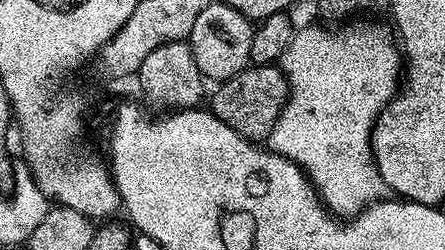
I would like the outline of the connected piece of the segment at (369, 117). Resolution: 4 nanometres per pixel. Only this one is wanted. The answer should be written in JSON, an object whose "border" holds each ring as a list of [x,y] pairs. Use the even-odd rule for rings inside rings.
{"border":[[[355,20],[334,28],[323,26],[296,29],[289,48],[285,48],[283,57],[277,63],[287,78],[287,104],[273,128],[269,146],[276,154],[302,166],[303,173],[332,214],[350,220],[373,203],[388,197],[387,185],[377,172],[371,151],[371,129],[375,127],[375,119],[380,112],[401,89],[405,58],[392,31],[378,26],[375,20]]]}

